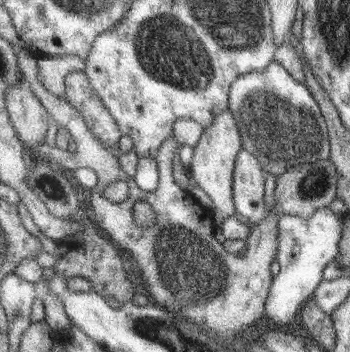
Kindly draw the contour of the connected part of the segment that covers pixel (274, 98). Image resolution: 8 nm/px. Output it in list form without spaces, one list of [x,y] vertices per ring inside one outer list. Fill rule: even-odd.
[[[276,60],[264,71],[241,75],[232,84],[230,96],[233,97],[233,104],[229,104],[229,111],[235,118],[239,132],[244,136],[243,148],[257,156],[266,171],[278,176],[299,163],[313,163],[330,158],[331,138],[318,101],[307,85],[297,82]]]

